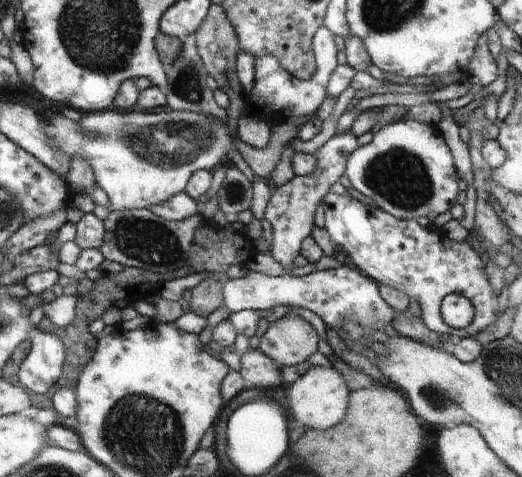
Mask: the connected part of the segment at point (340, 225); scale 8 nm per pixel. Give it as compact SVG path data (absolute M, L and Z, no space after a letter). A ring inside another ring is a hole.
M330 192L321 202L325 210L325 229L336 246L348 253L354 266L357 266L363 275L373 279L378 285L386 284L404 292L408 298L416 300L422 310L424 324L431 331L453 335L456 340L474 337L506 312L506 306L502 306L502 289L498 290L498 286L494 286L494 278L490 278L490 262L486 262L486 254L482 254L482 250L478 250L474 242L452 240L450 234L445 233L443 228L436 228L433 224L422 226L414 219L396 218L378 207L366 206L348 192L344 195ZM449 294L464 295L470 299L475 308L471 327L455 329L444 322L441 302Z

